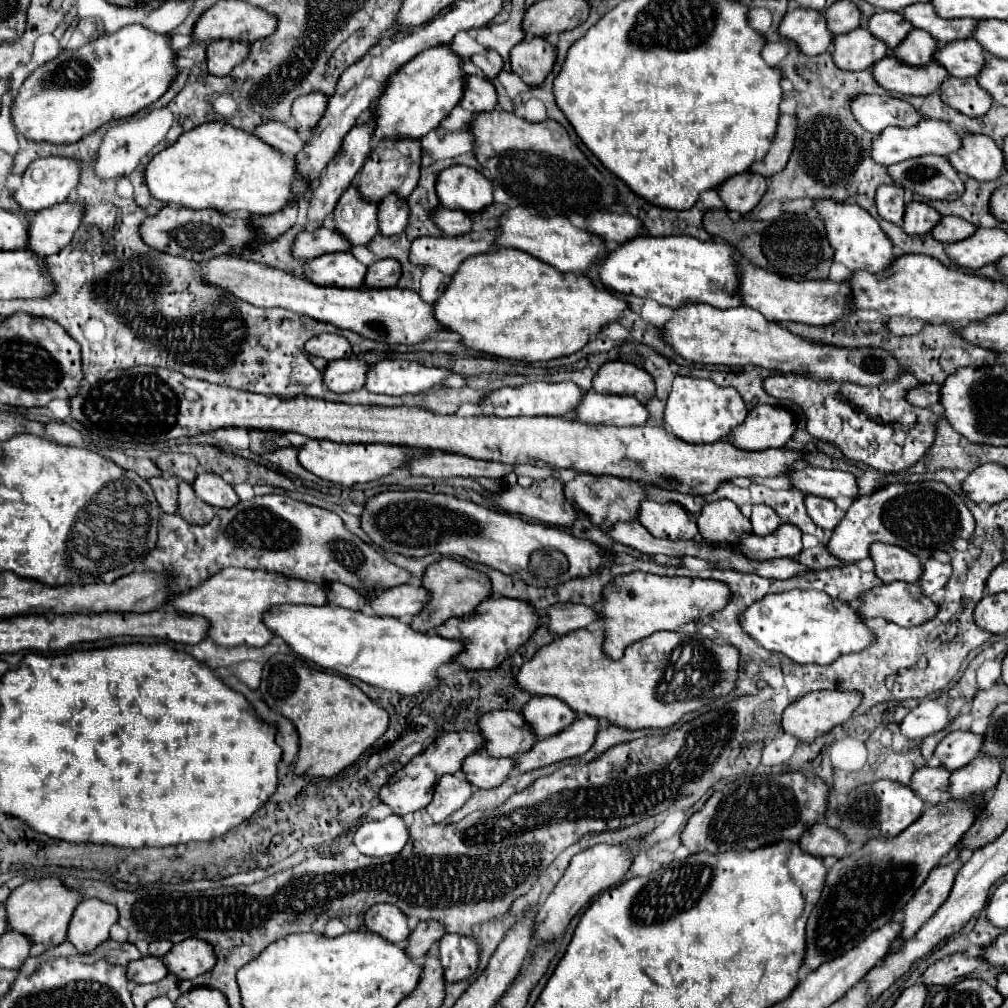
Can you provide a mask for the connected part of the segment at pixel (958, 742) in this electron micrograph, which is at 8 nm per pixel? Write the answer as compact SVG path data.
M951 731L937 745L935 755L941 759L941 765L955 771L975 759L975 755L981 751L983 739L983 735L975 735L971 731Z

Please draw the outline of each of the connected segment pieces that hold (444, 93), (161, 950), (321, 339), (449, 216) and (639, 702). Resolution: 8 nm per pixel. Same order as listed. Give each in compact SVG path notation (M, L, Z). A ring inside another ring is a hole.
M437 45L419 53L401 71L397 71L377 101L377 127L375 139L383 137L413 137L421 139L429 131L437 129L449 111L461 101L465 87L465 73L461 69L461 57L449 45Z
M153 941L153 943L149 943L149 955L155 955L155 957L163 957L165 953L169 953L169 949L171 949L171 941Z
M323 333L323 335L317 335L317 337L309 339L307 345L305 345L305 351L307 351L307 355L317 355L317 357L323 357L327 361L335 361L335 359L349 357L351 345L341 335Z
M437 209L435 223L447 233L447 235L465 235L471 231L473 221L465 211L449 211L449 209Z
M577 629L569 635L553 639L549 645L541 647L529 661L523 663L521 671L515 677L515 685L521 691L527 691L531 695L549 695L557 697L563 703L567 703L575 713L579 715L591 715L597 719L605 719L611 725L623 727L623 729L645 729L645 727L671 727L677 723L685 713L691 711L691 701L671 701L671 695L657 695L657 687L665 675L665 669L669 667L669 659L673 649L681 643L681 635L673 631L657 631L625 649L625 655L615 661L605 657L603 653L603 633L601 629L589 631L589 629Z

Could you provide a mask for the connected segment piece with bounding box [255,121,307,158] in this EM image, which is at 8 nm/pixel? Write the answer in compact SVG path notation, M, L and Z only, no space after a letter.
M267 121L255 129L255 135L265 143L283 151L283 157L294 158L305 147L305 135L281 121Z

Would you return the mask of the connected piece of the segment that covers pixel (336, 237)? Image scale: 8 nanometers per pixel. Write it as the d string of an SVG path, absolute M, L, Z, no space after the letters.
M319 227L315 231L301 231L295 239L293 253L301 259L315 259L325 253L337 253L337 251L351 251L349 241L341 237L335 229Z

